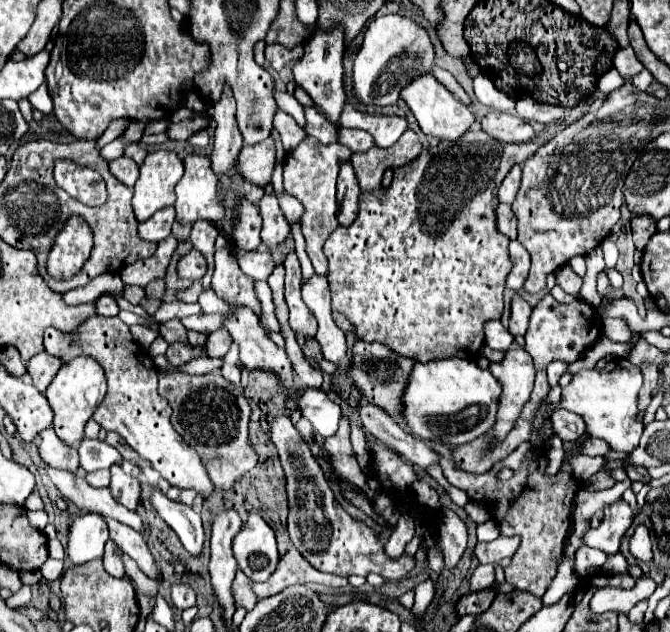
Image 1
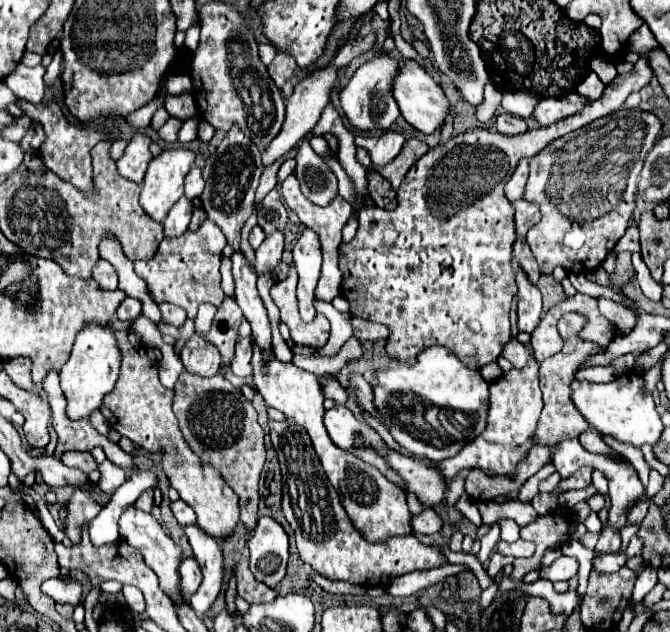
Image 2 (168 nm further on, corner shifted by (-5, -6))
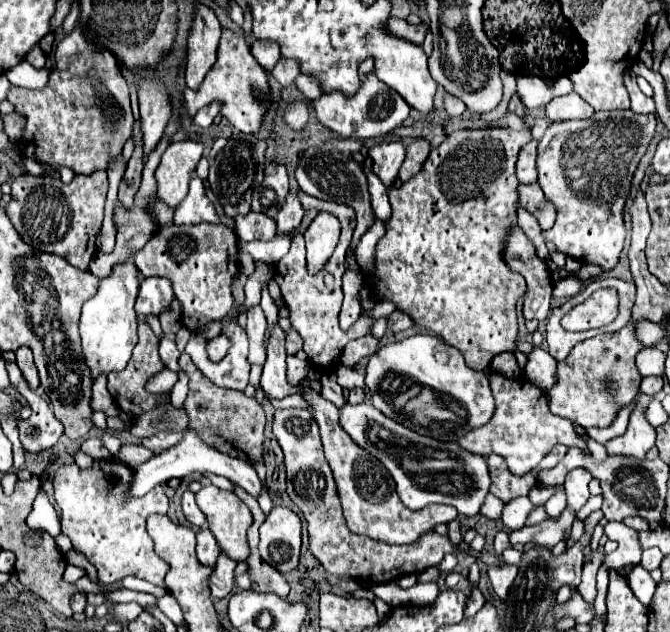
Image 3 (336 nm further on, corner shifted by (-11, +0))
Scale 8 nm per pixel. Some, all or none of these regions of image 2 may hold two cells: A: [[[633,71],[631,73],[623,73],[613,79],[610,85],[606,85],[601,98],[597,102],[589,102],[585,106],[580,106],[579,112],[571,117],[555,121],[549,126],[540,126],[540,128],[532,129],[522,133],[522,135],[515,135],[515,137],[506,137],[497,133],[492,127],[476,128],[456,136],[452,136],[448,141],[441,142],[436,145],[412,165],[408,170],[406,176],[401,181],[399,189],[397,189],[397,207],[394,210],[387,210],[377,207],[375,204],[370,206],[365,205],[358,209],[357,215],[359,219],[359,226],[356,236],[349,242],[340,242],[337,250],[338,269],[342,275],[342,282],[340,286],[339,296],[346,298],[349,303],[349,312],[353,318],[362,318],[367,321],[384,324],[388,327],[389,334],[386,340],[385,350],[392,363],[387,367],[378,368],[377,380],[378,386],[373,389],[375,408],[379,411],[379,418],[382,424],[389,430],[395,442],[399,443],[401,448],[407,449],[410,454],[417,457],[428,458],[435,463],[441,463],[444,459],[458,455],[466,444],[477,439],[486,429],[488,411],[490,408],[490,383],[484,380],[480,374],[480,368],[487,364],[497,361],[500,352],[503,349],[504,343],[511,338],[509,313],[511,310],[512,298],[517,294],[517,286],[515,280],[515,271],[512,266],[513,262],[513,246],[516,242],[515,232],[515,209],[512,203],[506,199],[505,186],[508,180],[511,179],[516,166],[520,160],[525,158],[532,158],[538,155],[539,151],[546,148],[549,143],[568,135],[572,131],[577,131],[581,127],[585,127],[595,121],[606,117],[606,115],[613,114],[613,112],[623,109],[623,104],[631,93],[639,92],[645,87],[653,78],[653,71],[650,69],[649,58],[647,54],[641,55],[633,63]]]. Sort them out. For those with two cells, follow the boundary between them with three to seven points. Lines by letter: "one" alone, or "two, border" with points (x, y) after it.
A: two, border (392, 363), (412, 363), (422, 350), (440, 345), (463, 364), (478, 370)

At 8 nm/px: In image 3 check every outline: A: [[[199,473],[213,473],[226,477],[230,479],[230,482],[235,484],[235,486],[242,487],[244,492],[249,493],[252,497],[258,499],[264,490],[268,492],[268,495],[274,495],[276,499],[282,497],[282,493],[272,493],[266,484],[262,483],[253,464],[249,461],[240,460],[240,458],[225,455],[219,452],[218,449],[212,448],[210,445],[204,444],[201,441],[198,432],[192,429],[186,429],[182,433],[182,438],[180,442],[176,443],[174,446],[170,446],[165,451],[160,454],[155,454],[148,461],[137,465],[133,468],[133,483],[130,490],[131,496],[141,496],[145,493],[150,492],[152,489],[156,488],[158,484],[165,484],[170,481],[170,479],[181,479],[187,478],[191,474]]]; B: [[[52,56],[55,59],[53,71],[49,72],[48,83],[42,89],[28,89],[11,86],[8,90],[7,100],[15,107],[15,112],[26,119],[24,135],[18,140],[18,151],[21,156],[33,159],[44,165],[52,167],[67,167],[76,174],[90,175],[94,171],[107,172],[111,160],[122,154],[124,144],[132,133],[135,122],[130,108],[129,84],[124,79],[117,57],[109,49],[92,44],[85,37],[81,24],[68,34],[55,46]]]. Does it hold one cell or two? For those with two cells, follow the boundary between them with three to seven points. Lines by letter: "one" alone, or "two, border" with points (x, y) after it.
A: one
B: one

